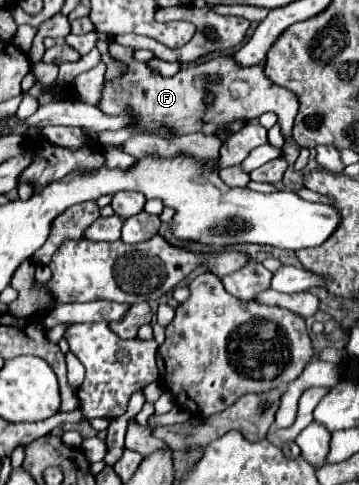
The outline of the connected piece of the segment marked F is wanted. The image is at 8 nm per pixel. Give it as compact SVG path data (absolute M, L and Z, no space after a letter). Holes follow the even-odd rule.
M108 39L108 55L114 61L120 61L126 65L126 73L116 75L114 79L104 79L102 97L98 101L98 109L108 115L118 115L124 107L130 107L134 115L138 117L138 123L132 127L146 127L146 129L158 129L162 125L170 127L174 135L184 133L198 133L204 131L208 125L208 133L218 131L220 127L230 125L232 121L250 121L258 119L266 111L274 111L278 115L278 125L284 131L284 137L292 133L294 117L298 113L298 99L292 91L274 85L266 73L264 65L258 67L242 67L234 61L230 55L214 57L204 63L194 63L184 69L180 69L174 77L162 77L156 73L148 63L140 63L134 59L134 49L118 45L116 41ZM244 81L248 83L250 91L246 97L234 97L230 93L230 83ZM208 91L214 95L214 101L206 105Z

